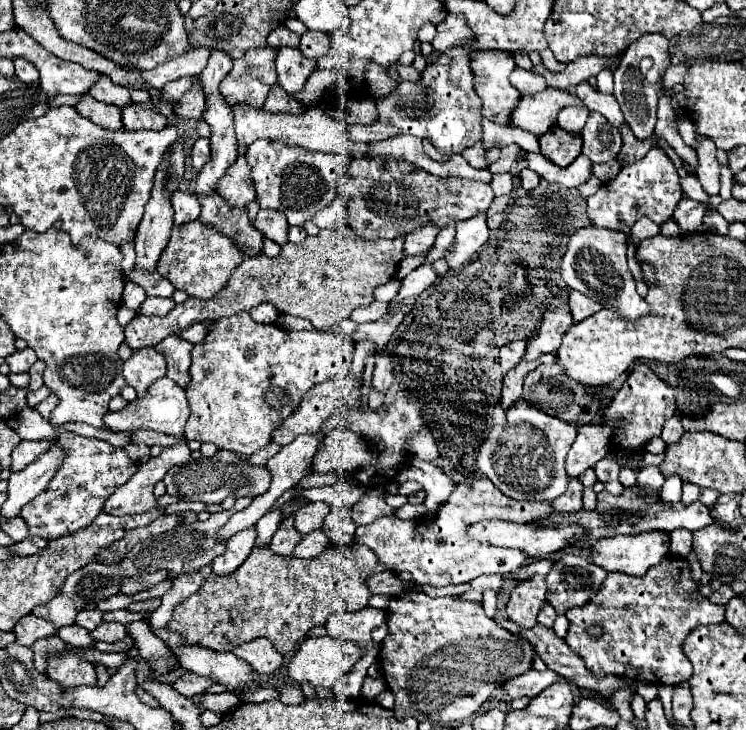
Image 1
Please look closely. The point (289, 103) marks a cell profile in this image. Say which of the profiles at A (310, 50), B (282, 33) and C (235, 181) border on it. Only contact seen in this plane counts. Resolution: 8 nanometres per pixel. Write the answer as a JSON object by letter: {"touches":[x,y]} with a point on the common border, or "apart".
{"A":"apart","B":"apart","C":"apart"}

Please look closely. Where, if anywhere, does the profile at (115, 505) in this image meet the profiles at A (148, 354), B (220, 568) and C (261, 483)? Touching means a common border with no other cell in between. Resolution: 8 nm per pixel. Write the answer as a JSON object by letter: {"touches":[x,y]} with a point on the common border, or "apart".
{"A":"apart","B":"apart","C":{"touches":[174,466]}}

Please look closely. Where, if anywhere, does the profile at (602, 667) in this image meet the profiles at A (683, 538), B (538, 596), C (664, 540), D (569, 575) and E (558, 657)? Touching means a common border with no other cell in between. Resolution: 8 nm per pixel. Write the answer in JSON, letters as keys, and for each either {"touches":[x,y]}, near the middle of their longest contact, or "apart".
{"A":{"touches":[677,556]},"B":"apart","C":{"touches":[643,573]},"D":{"touches":[585,603]},"E":{"touches":[588,669]}}

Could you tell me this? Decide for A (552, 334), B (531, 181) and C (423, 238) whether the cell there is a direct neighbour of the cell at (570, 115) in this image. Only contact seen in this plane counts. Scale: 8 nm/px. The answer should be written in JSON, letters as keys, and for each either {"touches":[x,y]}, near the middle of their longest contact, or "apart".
{"A":"apart","B":"apart","C":"apart"}

